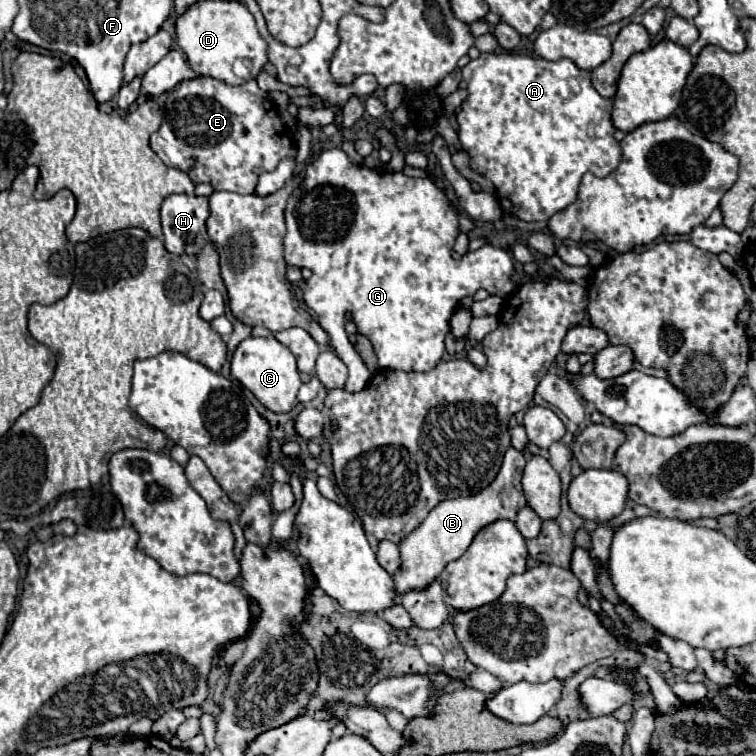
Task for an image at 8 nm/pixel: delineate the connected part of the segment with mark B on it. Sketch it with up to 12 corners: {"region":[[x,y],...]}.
{"region":[[523,452],[467,498],[443,500],[399,544],[397,594],[427,588],[487,524],[517,518]]}

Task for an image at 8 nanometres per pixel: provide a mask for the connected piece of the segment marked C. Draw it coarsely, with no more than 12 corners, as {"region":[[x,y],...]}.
{"region":[[273,336],[233,354],[237,378],[271,412],[297,404],[295,356]]}

